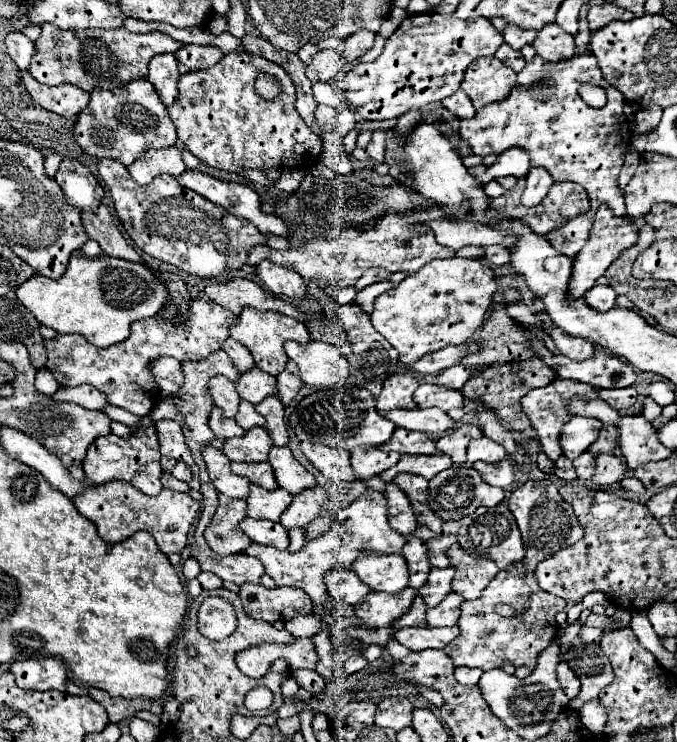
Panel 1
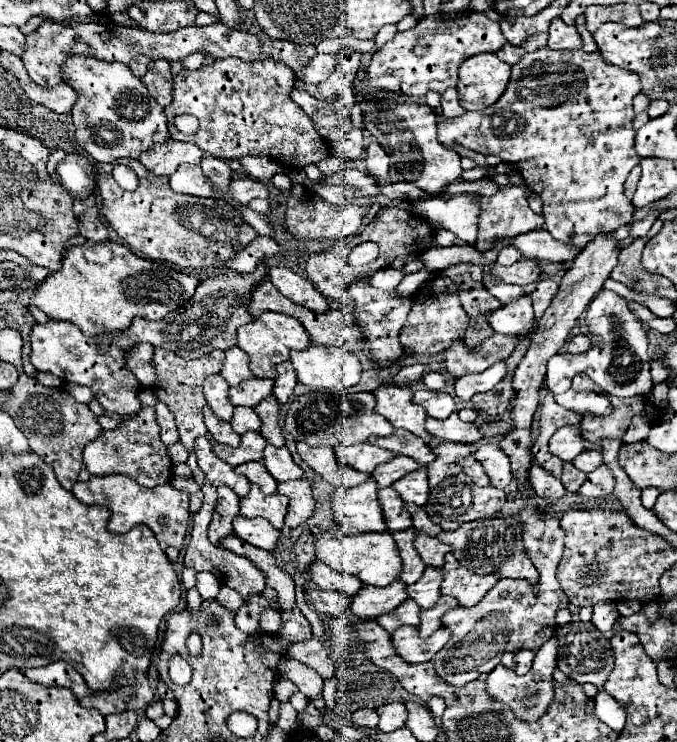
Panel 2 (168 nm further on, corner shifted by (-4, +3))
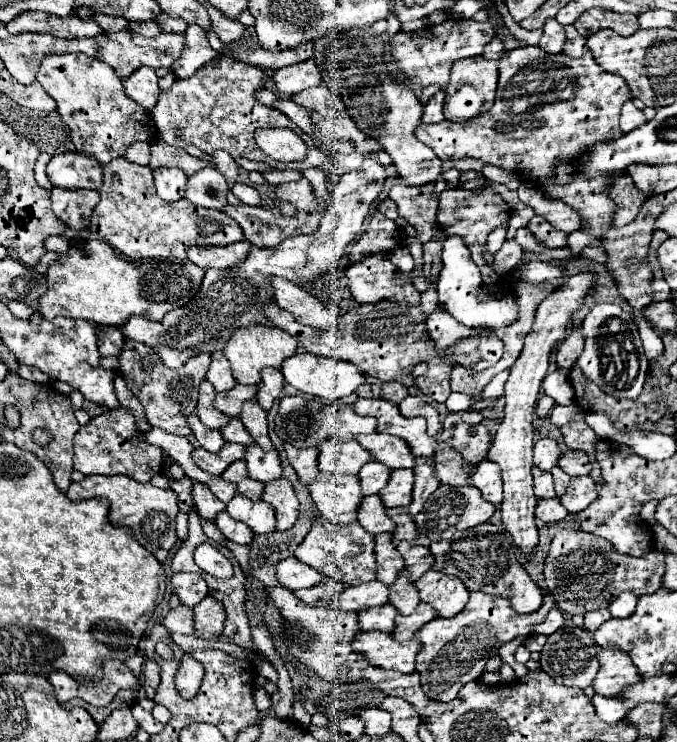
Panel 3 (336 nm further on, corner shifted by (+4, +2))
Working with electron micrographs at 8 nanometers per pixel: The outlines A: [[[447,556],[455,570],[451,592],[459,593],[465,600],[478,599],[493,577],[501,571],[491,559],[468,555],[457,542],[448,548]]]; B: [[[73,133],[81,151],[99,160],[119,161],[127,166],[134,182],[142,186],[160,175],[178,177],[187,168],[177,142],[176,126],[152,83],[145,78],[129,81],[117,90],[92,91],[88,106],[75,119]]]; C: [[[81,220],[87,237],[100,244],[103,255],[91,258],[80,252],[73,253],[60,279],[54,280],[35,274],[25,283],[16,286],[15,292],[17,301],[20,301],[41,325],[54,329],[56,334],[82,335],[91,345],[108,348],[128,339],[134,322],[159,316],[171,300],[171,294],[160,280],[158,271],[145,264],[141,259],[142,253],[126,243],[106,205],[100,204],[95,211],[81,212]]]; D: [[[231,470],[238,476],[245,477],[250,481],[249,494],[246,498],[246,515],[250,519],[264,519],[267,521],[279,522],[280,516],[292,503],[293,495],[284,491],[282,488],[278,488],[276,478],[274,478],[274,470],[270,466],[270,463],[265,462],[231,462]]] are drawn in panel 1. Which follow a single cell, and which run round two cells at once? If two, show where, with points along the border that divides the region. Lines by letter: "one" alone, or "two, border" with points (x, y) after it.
A: one
B: two, border (177, 145), (162, 148), (151, 147), (127, 166)
C: two, border (103, 254), (110, 254), (144, 264)
D: two, border (251, 484), (254, 483), (267, 490), (277, 488)

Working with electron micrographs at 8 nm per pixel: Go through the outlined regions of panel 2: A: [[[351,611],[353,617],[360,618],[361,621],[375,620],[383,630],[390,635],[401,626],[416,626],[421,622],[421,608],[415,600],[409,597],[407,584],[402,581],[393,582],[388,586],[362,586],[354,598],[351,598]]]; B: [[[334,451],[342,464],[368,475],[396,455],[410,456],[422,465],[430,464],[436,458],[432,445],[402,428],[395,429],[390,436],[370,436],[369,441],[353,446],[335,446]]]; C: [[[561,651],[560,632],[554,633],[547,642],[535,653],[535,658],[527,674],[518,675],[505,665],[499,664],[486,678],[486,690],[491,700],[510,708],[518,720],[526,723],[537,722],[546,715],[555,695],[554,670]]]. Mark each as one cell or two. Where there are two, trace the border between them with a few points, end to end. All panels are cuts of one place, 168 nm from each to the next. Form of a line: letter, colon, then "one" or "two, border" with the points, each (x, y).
A: two, border (409, 597), (392, 610), (375, 621)
B: two, border (369, 442), (385, 449), (390, 449), (396, 454)
C: one

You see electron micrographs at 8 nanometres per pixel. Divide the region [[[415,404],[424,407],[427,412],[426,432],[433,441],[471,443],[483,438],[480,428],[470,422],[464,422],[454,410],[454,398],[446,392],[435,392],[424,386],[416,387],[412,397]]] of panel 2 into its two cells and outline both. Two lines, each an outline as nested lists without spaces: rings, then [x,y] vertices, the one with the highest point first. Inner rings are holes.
[[[424,386],[416,387],[412,397],[415,404],[424,407],[427,417],[437,418],[439,420],[446,419],[456,410],[454,398],[446,392],[435,392],[428,390]]]
[[[455,411],[442,420],[427,417],[425,429],[436,442],[478,442],[484,434],[476,424],[462,421]]]

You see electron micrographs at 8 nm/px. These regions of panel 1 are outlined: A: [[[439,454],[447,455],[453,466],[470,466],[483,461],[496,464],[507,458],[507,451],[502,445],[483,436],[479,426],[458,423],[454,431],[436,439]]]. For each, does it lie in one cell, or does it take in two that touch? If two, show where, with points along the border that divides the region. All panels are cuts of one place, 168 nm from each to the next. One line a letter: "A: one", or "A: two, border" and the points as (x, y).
A: two, border (482, 436), (473, 438), (467, 444), (464, 464)

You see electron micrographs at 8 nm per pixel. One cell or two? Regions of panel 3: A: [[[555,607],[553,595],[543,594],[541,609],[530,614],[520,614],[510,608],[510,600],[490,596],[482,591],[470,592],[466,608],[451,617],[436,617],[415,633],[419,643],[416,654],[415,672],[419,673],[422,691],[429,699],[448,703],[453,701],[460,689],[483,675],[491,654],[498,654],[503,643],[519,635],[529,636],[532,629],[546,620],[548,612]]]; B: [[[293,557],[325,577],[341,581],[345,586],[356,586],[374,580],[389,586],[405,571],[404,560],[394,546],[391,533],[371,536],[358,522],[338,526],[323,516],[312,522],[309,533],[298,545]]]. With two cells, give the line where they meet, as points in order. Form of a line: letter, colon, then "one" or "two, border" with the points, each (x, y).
A: one
B: two, border (374, 536), (373, 556), (376, 579)

